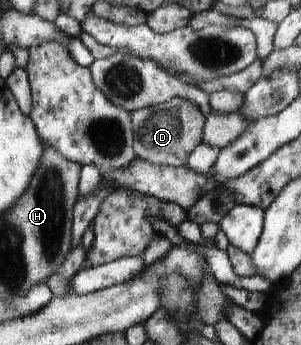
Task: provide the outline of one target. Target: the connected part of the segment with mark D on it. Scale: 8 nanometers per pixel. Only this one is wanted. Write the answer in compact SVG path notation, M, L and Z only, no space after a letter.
M175 97L168 102L148 106L133 114L134 150L139 160L167 166L187 166L188 156L202 142L204 116L186 98Z

